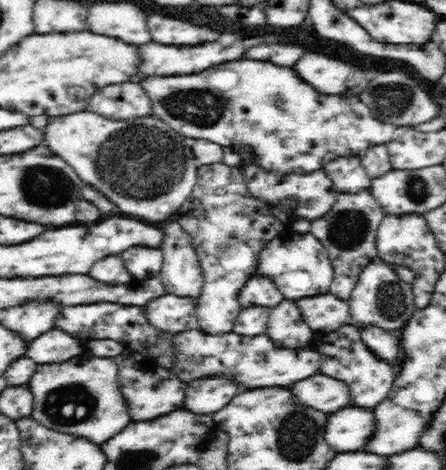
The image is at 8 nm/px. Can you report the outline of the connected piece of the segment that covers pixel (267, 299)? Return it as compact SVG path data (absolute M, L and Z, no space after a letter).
M266 277L250 278L238 294L238 305L242 309L256 306L272 308L280 305L283 300L284 297L274 287L274 282Z

